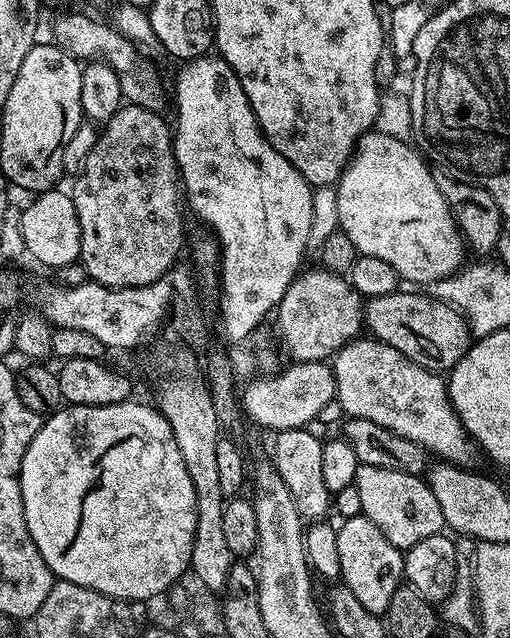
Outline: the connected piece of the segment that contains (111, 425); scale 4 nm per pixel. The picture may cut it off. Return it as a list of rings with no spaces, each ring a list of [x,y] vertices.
[[[128,399],[116,405],[67,405],[50,414],[40,424],[37,435],[33,435],[33,443],[29,443],[29,451],[25,451],[25,459],[21,459],[19,482],[29,535],[33,535],[33,543],[37,543],[37,551],[41,551],[41,559],[45,559],[45,563],[58,580],[89,587],[98,593],[115,597],[118,601],[147,603],[150,602],[150,597],[159,597],[163,592],[166,594],[172,588],[170,585],[183,572],[185,574],[188,572],[197,527],[197,511],[193,495],[193,479],[189,479],[189,471],[185,471],[185,459],[181,459],[181,450],[177,447],[177,439],[173,439],[173,431],[169,423],[158,408],[151,406],[150,409],[149,406],[135,400]]]

